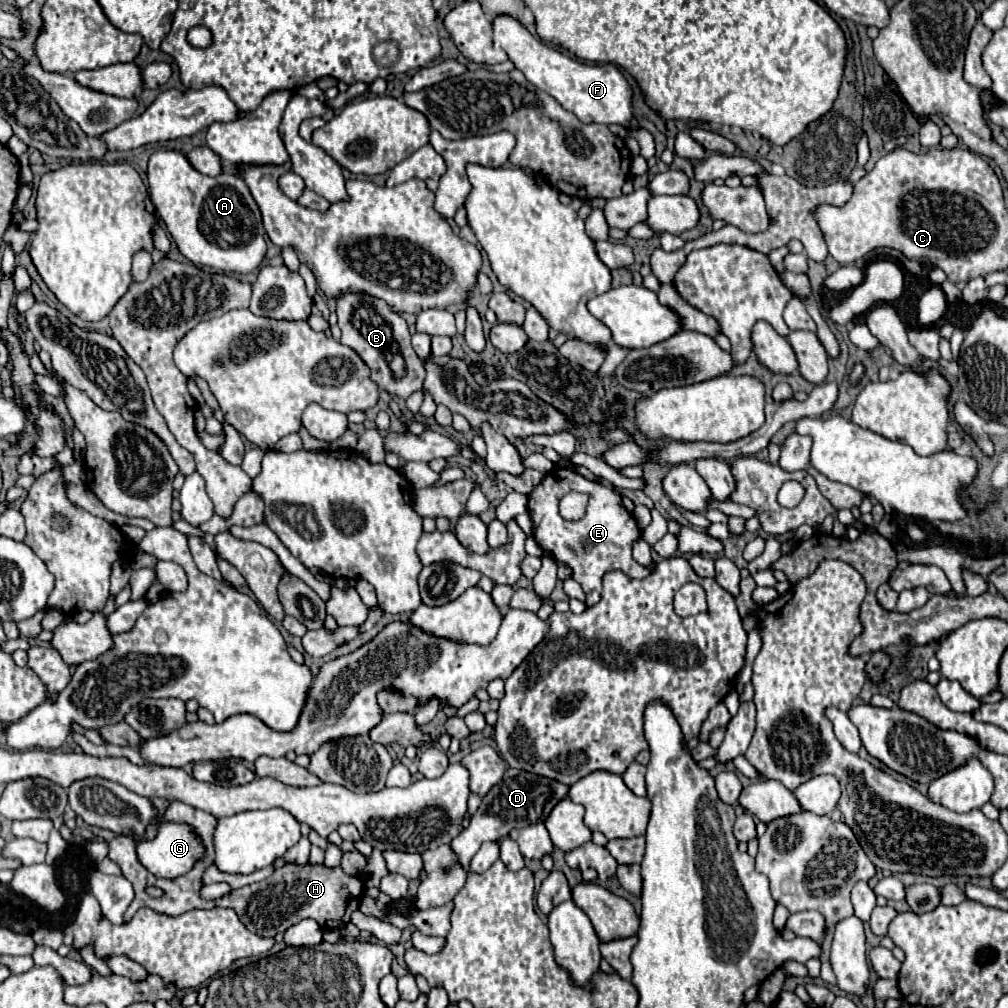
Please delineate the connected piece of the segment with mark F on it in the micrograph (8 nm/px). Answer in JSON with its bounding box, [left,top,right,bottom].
[494,16,638,128]

